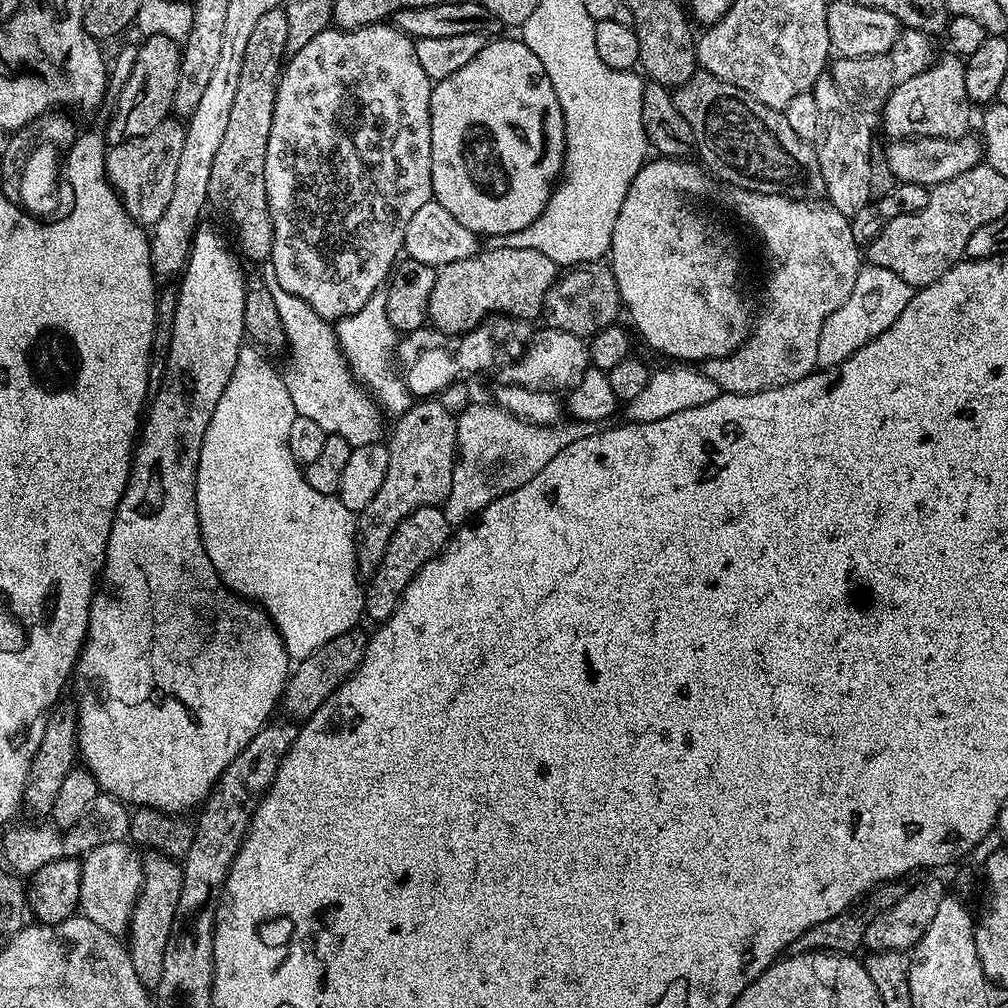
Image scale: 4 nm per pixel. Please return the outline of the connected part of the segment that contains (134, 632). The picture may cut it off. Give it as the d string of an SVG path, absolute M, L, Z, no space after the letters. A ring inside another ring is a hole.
M207 226L197 228L192 235L192 249L188 255L188 262L178 280L176 294L178 310L174 310L174 334L170 338L166 374L159 381L160 389L157 392L155 389L151 397L150 407L147 409L146 419L143 421L142 431L134 448L132 470L128 473L128 485L120 499L116 517L113 518L110 526L110 538L106 542L102 569L103 583L93 595L88 615L88 634L84 638L84 647L80 650L80 659L76 661L74 669L75 679L80 679L80 700L78 699L76 709L76 742L83 767L92 772L99 787L107 795L115 796L117 800L123 800L129 806L157 808L160 812L173 814L188 814L191 808L199 809L203 805L204 799L211 794L222 770L226 770L226 766L230 766L230 762L234 762L234 758L238 758L238 754L246 750L250 738L254 738L254 734L262 731L264 725L273 719L272 711L277 711L290 671L288 651L268 613L263 608L229 592L220 575L214 570L204 549L196 509L196 471L202 450L202 438L206 434L206 426L210 426L210 418L214 418L214 406L218 406L218 398L222 398L222 390L226 390L226 382L230 382L230 374L234 374L240 349L246 344L244 330L246 272L245 269L240 269L241 261L237 253L230 247L229 241L225 240L214 229Z

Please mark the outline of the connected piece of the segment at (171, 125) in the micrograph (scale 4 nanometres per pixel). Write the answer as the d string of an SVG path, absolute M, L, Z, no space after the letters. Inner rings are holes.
M169 118L162 121L158 126L154 126L154 130L150 130L150 134L146 134L142 138L130 138L126 142L121 144L111 145L107 149L104 158L104 173L108 175L108 180L111 182L112 187L116 189L118 195L120 195L120 201L123 202L125 210L131 214L132 219L141 226L151 226L158 222L158 218L162 218L162 214L166 214L166 206L170 202L170 193L174 190L174 177L178 170L178 161L180 161L182 155L182 142L184 141L184 124L179 119Z

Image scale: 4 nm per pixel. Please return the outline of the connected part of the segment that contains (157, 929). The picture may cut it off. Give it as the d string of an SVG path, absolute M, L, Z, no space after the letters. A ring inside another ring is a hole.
M161 852L145 855L142 863L144 881L140 887L140 897L132 911L132 921L128 924L126 947L130 954L130 962L134 964L134 974L138 974L138 982L142 982L146 989L155 990L162 978L166 942L170 938L170 926L174 922L178 898L182 894L184 870L173 857L163 856Z

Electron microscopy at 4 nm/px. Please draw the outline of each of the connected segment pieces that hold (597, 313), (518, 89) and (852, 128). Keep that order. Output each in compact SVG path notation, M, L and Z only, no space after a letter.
M604 262L578 264L561 271L544 299L542 320L547 327L566 330L581 338L590 338L598 330L617 323L622 297L611 267Z
M492 38L485 43L482 50L478 50L478 54L471 62L466 62L466 66L462 66L462 70L454 70L454 74L450 74L450 78L442 78L435 81L432 86L432 97L430 98L430 150L432 151L432 195L436 201L442 206L446 206L446 210L450 210L450 214L454 214L454 218L458 218L458 222L462 222L462 226L466 226L466 230L475 232L477 237L484 236L500 236L507 238L510 234L514 234L518 230L528 228L533 222L540 217L542 210L546 206L546 202L550 198L553 187L557 180L560 179L561 171L564 167L564 119L562 118L562 110L558 106L558 98L554 94L554 86L550 86L550 78L546 74L546 70L542 66L542 62L538 62L538 54L534 54L534 50L530 50L530 46L526 46L523 39L516 40L496 40L500 38Z
M825 74L816 80L812 87L814 102L818 102L820 115L820 138L815 145L816 157L822 170L824 192L827 203L846 217L852 217L862 210L872 199L870 194L870 162L874 145L872 145L872 124L867 115L854 107L834 86L831 74Z

